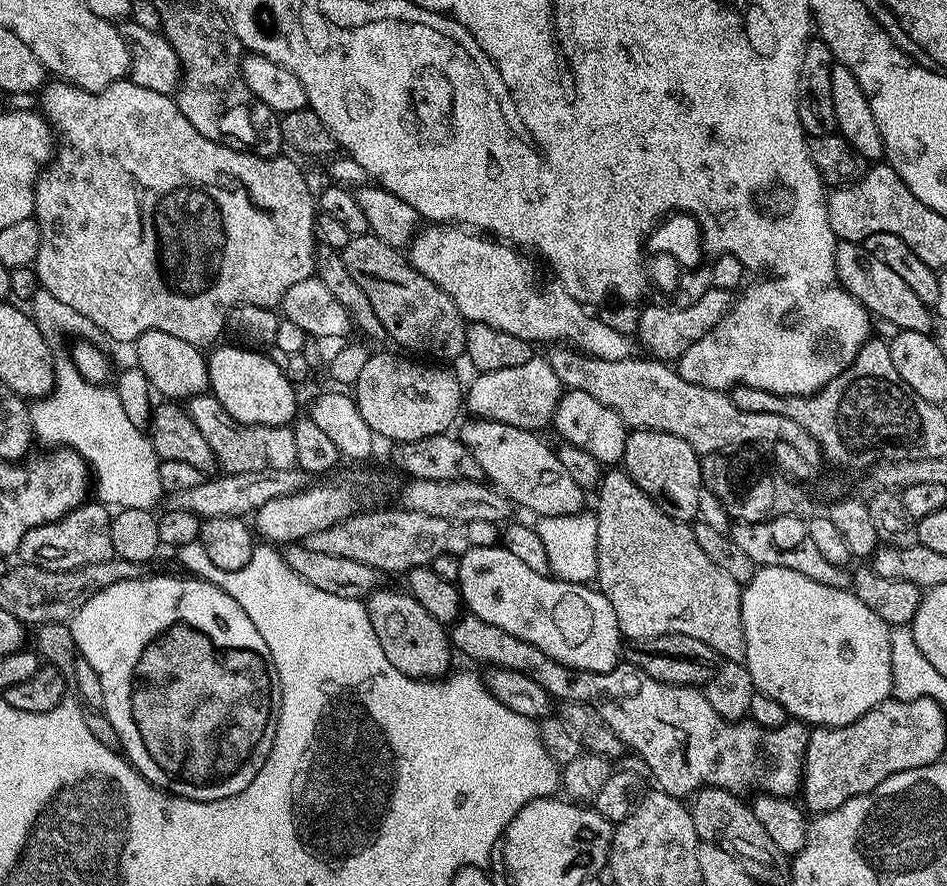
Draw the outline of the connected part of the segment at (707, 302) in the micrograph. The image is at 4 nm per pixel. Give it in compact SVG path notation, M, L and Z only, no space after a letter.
M711 288L706 290L706 294L702 294L702 298L698 298L698 302L694 302L694 306L685 308L669 306L667 308L664 304L652 304L648 309L645 307L640 314L639 347L641 344L648 351L645 353L657 360L679 361L680 356L686 354L686 350L690 350L690 346L694 346L694 342L698 342L698 338L702 338L710 330L714 330L714 326L718 326L718 322L724 320L724 316L733 303L733 297L729 293Z

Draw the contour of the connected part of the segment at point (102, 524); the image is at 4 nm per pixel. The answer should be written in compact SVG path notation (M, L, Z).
M85 502L54 522L46 522L42 526L26 530L18 549L19 563L38 566L42 570L69 572L82 566L90 566L94 562L111 560L116 554L114 542L110 542L111 525L112 516L105 505Z

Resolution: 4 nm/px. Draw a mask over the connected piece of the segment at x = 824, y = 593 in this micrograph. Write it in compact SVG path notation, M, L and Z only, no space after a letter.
M770 566L769 568L757 567L754 578L741 591L742 598L742 626L744 627L744 641L746 642L746 654L742 663L750 670L750 678L754 682L757 693L762 696L774 698L793 721L803 722L808 726L817 728L841 728L874 710L883 700L892 696L892 667L890 666L890 626L870 610L870 606L864 605L859 598L848 588L835 588L834 586L822 586L822 582L814 582L814 578L806 578L806 574L798 574L798 570Z

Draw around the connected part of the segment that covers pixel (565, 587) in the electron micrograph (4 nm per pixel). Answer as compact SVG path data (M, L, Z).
M503 546L490 548L471 548L460 557L460 595L467 611L473 616L506 630L530 646L538 646L542 654L554 658L578 672L608 672L615 668L622 656L622 637L614 606L604 597L604 593L586 584L571 584L551 575L534 574L530 566L525 566L510 550Z

